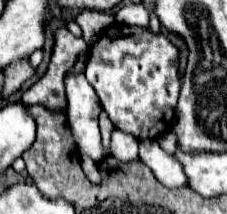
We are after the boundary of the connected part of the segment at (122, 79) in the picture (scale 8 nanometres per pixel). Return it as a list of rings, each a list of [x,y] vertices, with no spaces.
[[[110,27],[98,37],[98,41],[88,51],[86,79],[98,93],[100,105],[108,113],[114,127],[134,135],[136,139],[158,139],[164,131],[172,127],[174,109],[180,93],[178,63],[180,63],[178,47],[172,41],[168,41],[164,33],[154,33],[150,31],[150,27],[144,27],[144,29],[142,27]]]

